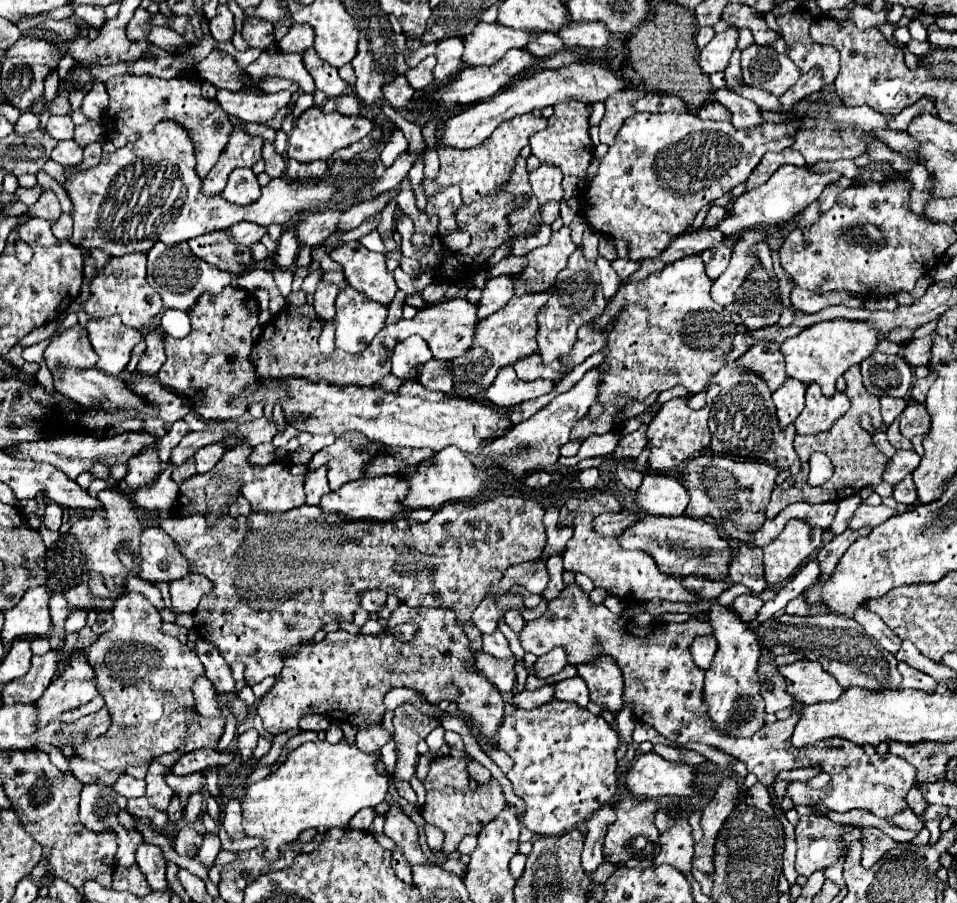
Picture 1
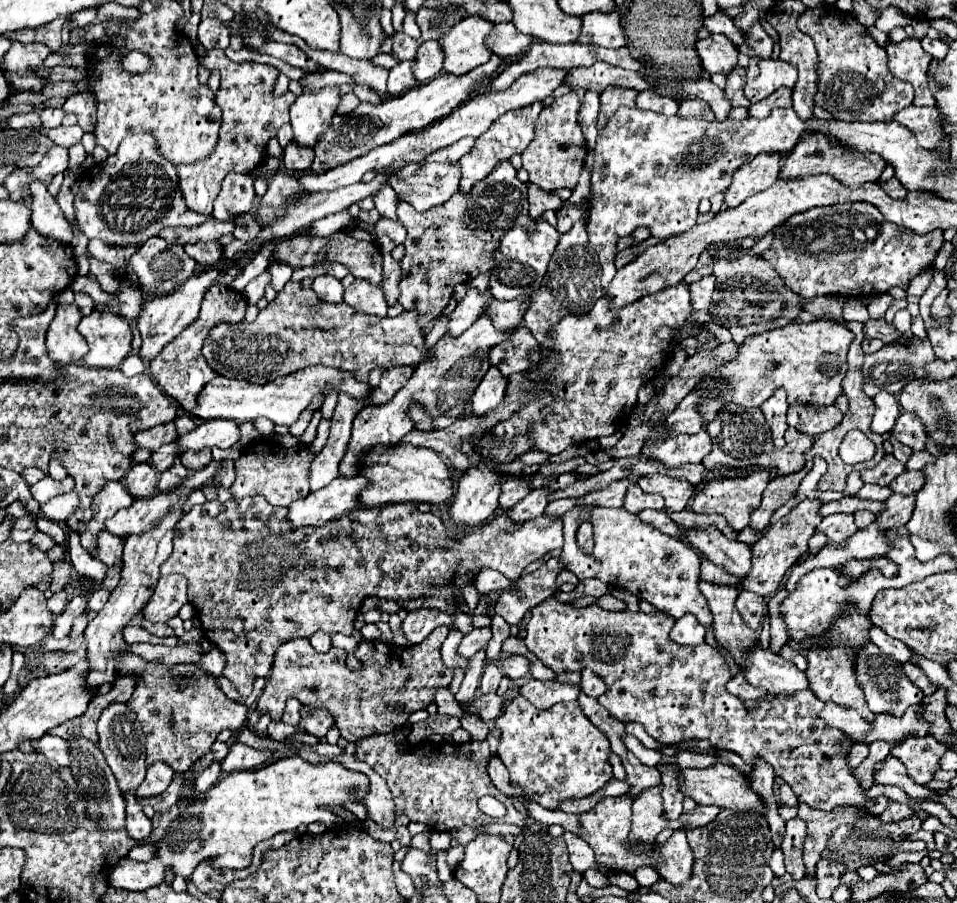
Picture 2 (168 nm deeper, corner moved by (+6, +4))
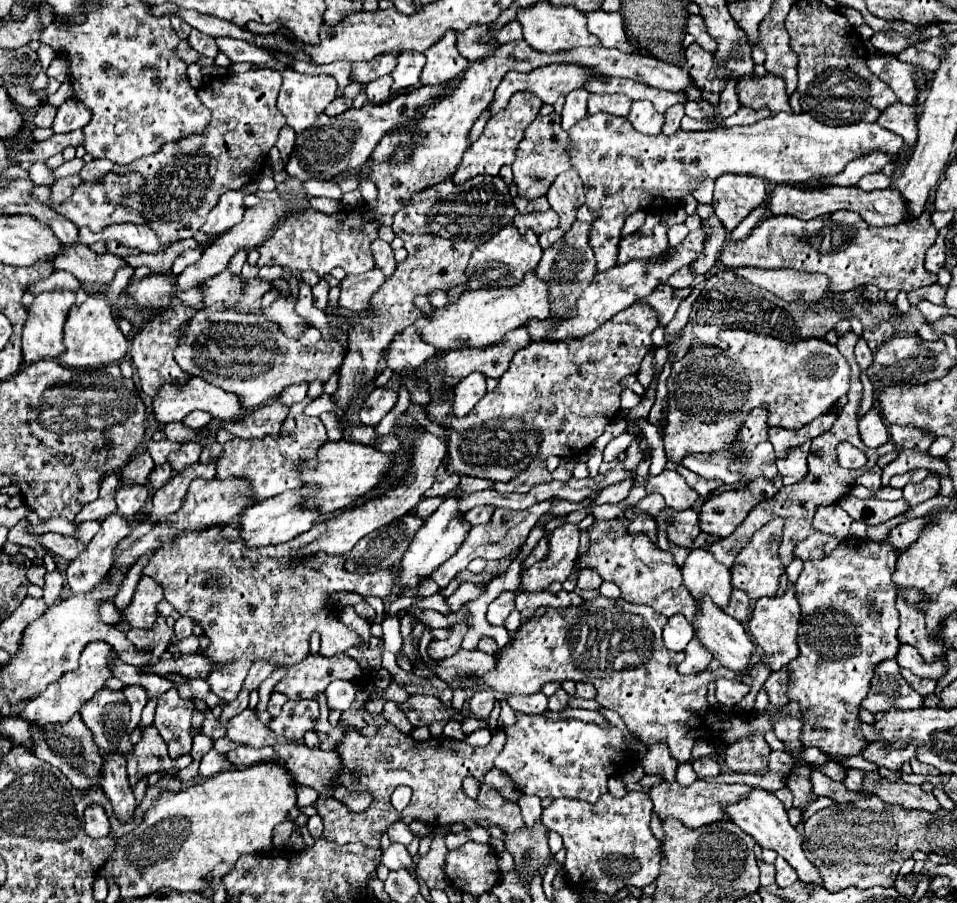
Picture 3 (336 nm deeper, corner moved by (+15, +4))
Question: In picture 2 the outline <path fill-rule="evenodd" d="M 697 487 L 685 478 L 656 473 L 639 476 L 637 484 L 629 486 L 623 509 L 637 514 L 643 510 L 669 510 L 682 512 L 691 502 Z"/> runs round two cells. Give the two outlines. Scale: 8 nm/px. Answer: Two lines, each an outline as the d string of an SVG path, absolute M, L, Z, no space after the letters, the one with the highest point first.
M662 473L639 476L637 484L646 494L662 496L665 510L673 512L686 510L697 489L685 478L670 477Z
M633 484L626 491L623 509L633 514L643 510L665 510L665 502L662 496L646 494L638 484Z

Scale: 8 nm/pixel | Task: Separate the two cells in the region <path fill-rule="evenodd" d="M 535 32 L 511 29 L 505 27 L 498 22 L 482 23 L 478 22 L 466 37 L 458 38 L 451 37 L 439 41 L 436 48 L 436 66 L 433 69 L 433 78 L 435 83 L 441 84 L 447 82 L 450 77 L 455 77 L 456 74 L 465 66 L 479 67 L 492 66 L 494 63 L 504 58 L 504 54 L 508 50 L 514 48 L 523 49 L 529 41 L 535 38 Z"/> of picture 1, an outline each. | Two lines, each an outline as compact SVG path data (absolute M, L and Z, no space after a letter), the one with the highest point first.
M478 22L466 37L463 37L463 66L492 66L504 58L508 50L523 49L535 38L535 32L511 29L498 22Z
M451 37L439 42L435 55L437 63L433 69L433 78L437 84L445 83L450 77L455 77L464 67L462 60L463 38Z

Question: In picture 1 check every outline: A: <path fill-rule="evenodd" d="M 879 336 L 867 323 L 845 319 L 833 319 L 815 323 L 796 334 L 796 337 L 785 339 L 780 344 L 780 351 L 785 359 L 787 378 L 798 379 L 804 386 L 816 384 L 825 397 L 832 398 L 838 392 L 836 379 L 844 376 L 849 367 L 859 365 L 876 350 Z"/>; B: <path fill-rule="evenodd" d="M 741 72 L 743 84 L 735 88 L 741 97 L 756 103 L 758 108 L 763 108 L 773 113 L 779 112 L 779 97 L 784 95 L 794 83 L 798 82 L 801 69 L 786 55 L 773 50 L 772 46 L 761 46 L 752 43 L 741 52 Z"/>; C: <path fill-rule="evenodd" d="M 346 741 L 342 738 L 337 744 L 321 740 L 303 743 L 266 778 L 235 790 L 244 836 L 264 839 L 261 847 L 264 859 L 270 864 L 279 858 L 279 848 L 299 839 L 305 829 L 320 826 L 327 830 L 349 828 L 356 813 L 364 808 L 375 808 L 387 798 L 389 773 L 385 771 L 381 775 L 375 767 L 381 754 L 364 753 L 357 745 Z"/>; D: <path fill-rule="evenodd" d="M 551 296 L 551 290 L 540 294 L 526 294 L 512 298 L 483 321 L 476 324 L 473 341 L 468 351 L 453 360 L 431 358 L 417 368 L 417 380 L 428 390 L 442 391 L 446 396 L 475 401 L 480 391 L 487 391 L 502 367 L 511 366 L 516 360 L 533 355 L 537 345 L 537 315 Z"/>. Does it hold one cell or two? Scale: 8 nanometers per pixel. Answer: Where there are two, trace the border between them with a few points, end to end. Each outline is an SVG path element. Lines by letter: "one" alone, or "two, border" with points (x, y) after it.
A: one
B: two, border (743, 84), (756, 86), (774, 94), (778, 98)
C: one
D: two, border (451, 360), (448, 368), (452, 372), (453, 387), (444, 393)

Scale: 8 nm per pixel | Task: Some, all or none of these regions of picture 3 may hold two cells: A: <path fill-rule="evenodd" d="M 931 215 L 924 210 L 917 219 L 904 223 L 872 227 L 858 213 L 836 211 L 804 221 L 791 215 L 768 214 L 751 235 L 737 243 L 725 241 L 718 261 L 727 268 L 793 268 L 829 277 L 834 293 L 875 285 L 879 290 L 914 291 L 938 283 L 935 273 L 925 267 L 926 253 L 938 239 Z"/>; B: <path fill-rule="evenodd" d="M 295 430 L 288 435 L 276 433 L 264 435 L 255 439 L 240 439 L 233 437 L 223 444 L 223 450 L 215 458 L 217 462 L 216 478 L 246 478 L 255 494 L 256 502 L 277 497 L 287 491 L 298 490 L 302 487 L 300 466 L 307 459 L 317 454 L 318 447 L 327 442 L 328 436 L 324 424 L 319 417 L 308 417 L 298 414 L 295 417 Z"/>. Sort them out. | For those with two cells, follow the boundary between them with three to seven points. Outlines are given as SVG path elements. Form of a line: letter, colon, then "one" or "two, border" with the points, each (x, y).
A: one
B: one

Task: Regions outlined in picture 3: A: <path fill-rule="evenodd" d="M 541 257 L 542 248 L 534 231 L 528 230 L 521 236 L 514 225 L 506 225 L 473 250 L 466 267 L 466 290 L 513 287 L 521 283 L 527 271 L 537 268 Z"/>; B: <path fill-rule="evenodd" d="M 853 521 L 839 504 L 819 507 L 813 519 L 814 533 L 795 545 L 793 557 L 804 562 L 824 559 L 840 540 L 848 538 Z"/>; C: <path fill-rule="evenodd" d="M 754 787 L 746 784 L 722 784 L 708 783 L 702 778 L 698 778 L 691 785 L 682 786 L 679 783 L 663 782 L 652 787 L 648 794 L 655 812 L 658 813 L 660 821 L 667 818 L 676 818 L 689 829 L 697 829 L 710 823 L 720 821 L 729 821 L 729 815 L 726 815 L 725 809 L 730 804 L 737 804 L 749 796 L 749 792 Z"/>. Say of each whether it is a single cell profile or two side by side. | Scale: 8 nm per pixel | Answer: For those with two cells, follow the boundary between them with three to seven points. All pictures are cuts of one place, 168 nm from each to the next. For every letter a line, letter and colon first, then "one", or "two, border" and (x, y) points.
A: one
B: two, border (814, 530), (818, 529), (832, 534), (839, 540)
C: one

